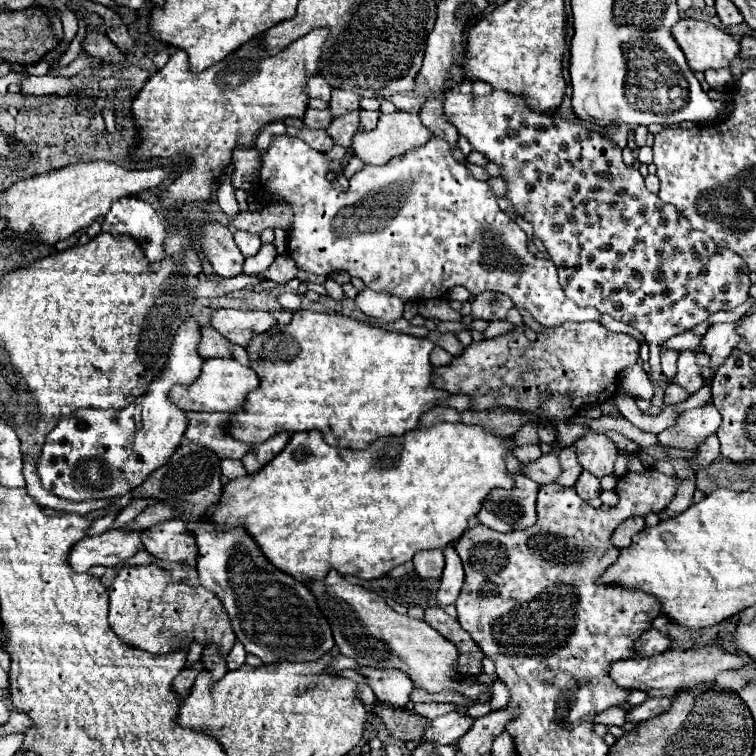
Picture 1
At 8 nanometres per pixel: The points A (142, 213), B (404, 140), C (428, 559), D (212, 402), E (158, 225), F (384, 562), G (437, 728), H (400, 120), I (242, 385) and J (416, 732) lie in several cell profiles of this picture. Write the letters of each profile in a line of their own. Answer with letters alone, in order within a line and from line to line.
A E
B H
C
D I
F
G
J

